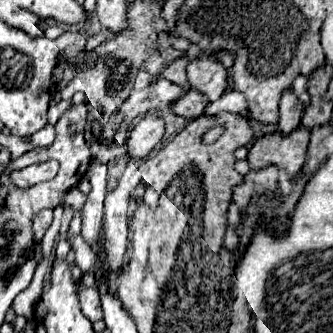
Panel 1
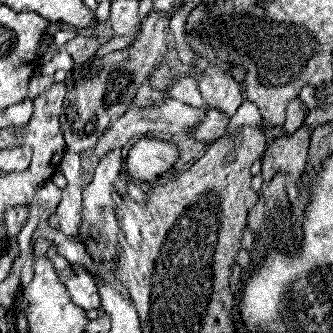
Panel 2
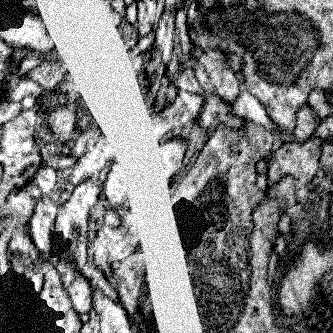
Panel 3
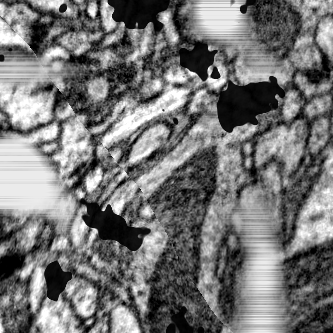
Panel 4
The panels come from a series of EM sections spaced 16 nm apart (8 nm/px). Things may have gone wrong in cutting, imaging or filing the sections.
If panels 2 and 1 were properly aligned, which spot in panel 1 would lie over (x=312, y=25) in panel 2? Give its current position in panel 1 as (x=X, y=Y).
(x=298, y=0)

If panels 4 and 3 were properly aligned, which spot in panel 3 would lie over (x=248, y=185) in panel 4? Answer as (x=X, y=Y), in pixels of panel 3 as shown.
(x=262, y=205)

